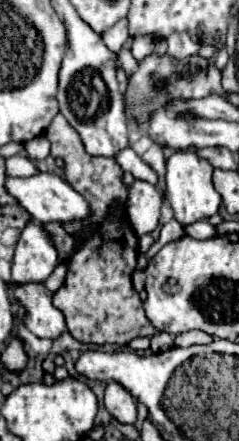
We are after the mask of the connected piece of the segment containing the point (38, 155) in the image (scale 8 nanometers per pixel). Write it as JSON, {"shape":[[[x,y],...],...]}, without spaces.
{"shape":[[[44,136],[32,138],[30,142],[24,144],[24,148],[28,152],[28,158],[32,158],[32,160],[44,160],[50,154],[50,142]]]}

